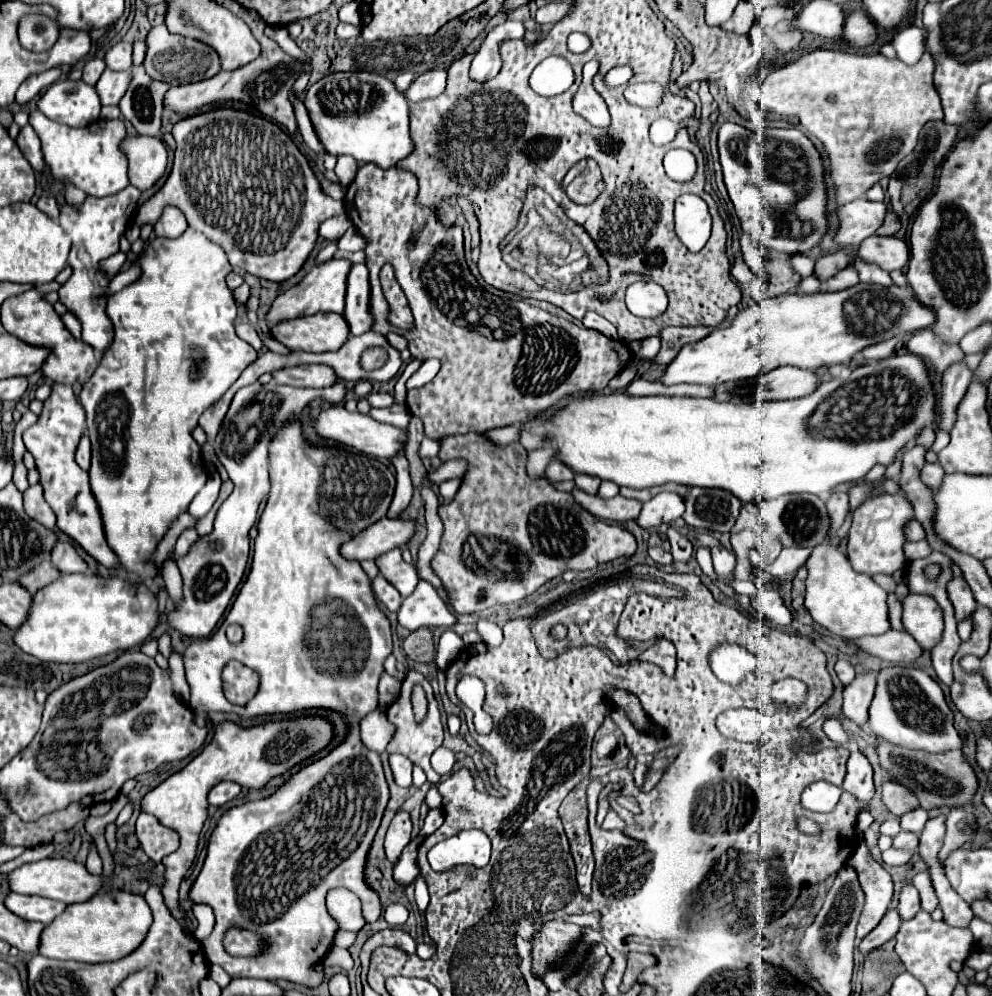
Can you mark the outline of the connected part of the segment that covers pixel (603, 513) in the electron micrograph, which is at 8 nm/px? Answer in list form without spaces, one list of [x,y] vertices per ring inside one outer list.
[[[573,489],[571,491],[575,501],[585,507],[589,513],[593,513],[595,517],[601,517],[601,519],[609,519],[609,521],[631,521],[639,515],[641,511],[641,501],[635,501],[635,499],[625,499],[621,495],[613,497],[613,499],[601,499],[601,497],[593,497],[593,495],[587,495],[579,489]]]

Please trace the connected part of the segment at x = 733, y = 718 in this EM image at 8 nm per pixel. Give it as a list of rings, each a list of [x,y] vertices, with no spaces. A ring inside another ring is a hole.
[[[727,709],[717,717],[717,729],[729,739],[757,743],[767,729],[767,715],[757,709]]]

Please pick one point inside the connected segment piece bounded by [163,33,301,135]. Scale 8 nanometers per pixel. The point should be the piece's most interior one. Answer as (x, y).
(263, 85)

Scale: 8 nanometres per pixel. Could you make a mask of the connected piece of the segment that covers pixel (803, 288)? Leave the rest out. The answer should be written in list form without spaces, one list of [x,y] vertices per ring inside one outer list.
[[[815,275],[802,279],[799,283],[798,291],[801,293],[815,293],[819,291],[820,281]]]

